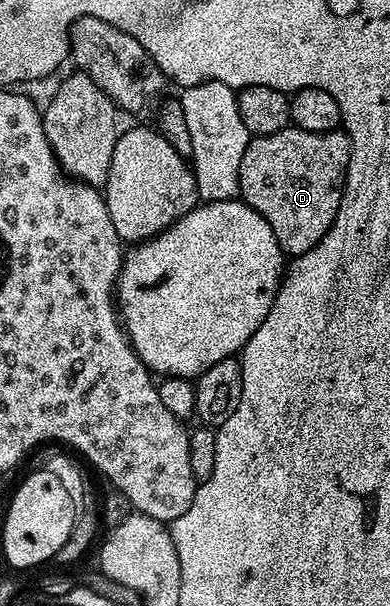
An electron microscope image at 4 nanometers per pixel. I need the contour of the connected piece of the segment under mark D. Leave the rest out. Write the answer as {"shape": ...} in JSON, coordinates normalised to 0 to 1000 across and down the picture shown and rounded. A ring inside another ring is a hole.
{"shape":[[[746,206],[713,219],[638,228],[615,276],[613,327],[703,378],[731,422],[805,411],[856,371],[882,328],[903,234],[879,215],[795,219]]]}

